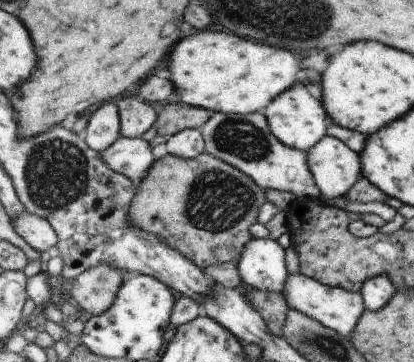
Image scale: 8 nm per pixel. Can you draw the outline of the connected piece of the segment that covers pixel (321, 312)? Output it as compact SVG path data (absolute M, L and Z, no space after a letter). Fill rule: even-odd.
M300 273L288 274L288 282L282 294L291 309L297 310L304 316L309 316L318 324L337 332L347 340L352 330L355 330L356 322L359 322L359 316L365 308L359 292L348 292L344 288L326 286Z

